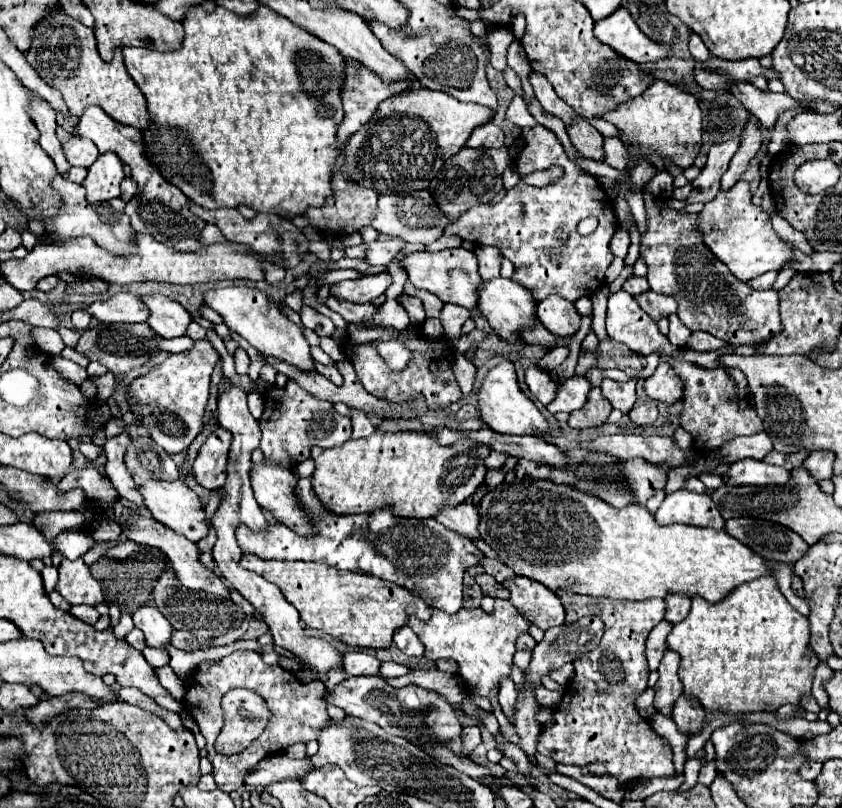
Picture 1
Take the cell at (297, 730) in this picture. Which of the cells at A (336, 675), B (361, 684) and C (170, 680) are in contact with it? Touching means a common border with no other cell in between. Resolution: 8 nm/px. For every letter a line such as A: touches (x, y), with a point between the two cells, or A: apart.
A: touches (321, 682)
B: touches (323, 696)
C: touches (185, 690)

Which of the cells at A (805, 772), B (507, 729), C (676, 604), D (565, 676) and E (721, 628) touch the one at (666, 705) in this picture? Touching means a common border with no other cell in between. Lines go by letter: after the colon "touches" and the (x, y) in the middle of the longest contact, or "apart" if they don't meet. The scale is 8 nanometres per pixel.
A: apart
B: apart
C: apart
D: apart
E: touches (678, 667)

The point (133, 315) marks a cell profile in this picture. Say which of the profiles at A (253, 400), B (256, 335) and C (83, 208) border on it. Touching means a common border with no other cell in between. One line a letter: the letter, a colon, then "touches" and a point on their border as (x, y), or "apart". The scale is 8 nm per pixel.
A: apart
B: apart
C: apart

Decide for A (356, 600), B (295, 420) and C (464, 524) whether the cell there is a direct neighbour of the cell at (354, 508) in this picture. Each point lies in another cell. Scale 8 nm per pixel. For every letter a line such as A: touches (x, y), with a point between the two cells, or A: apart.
A: apart
B: touches (327, 448)
C: touches (451, 506)

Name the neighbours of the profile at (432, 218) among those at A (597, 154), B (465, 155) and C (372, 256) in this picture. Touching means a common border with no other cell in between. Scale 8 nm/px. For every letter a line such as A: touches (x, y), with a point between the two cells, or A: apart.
A: apart
B: touches (438, 206)
C: touches (400, 238)

